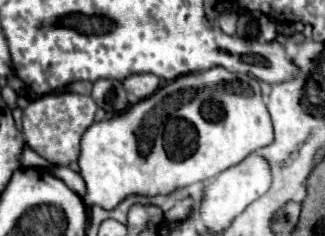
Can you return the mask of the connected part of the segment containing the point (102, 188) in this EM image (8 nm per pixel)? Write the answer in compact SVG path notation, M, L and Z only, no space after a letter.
M210 68L198 74L180 76L152 96L128 106L114 118L94 122L80 140L80 176L86 182L84 200L104 210L114 210L132 194L140 196L168 196L180 188L210 180L226 168L242 162L248 154L272 142L272 122L262 104L260 84L248 74L234 74L224 68Z

